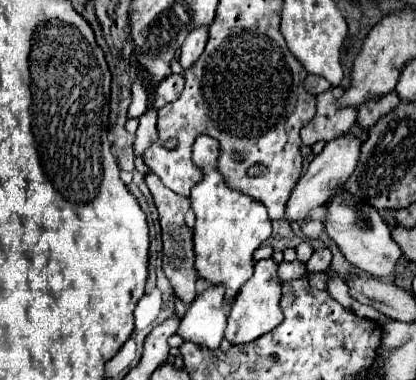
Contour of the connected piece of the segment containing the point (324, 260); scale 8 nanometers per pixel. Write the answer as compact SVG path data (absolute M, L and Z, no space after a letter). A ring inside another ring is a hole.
M320 247L314 251L314 255L306 263L306 267L308 267L308 271L326 271L330 267L330 261L332 261L332 251L328 247Z

